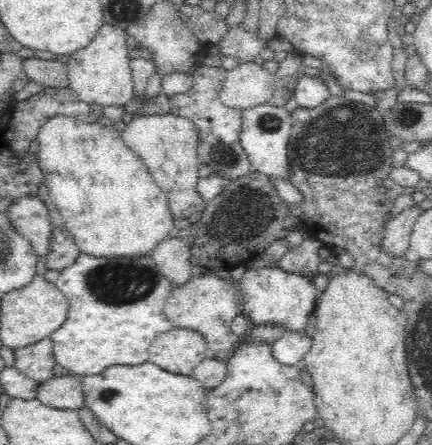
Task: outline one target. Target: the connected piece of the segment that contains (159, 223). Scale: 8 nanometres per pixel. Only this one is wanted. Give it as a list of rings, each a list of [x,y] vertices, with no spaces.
[[[51,115],[39,129],[35,149],[49,197],[80,254],[147,257],[163,239],[175,235],[167,196],[115,127]]]

